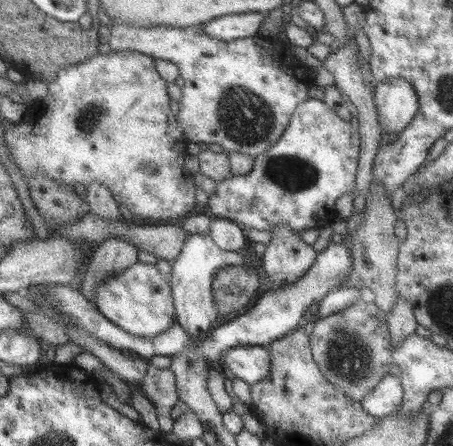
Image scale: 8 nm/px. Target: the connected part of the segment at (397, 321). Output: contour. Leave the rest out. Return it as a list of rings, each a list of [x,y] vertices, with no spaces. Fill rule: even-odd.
[[[400,298],[396,305],[388,311],[387,324],[391,337],[392,345],[399,345],[409,335],[412,335],[418,327],[412,304],[406,298]]]

